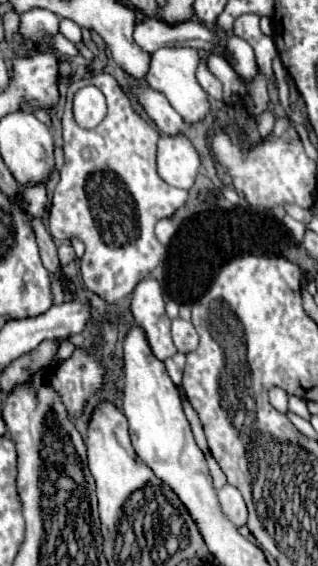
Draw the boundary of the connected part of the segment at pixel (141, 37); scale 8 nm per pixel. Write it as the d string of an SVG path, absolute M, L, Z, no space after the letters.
M149 18L143 20L135 32L133 32L135 42L145 50L145 52L155 52L157 48L165 48L165 46L187 46L187 48L195 48L195 50L205 50L205 52L213 52L219 46L219 34L211 28L207 28L201 22L183 22L177 26L169 26L157 18Z

